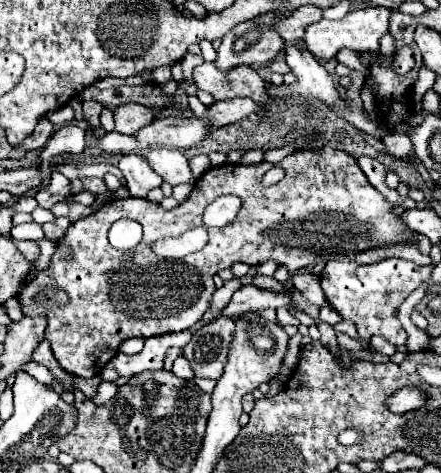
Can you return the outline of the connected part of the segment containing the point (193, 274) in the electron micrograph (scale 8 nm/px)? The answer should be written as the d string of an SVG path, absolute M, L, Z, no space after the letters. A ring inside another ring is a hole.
M317 149L317 151L295 151L287 155L283 161L279 161L279 167L285 171L285 177L267 189L259 185L263 173L271 169L271 163L257 163L257 165L221 165L213 167L203 177L197 179L193 185L191 195L187 201L177 205L171 211L165 211L159 203L147 201L147 199L113 199L99 207L89 217L83 217L69 225L63 239L57 241L55 255L51 259L49 267L43 269L43 273L35 273L31 279L25 279L17 299L21 303L21 311L27 317L45 315L47 317L47 329L45 339L51 343L55 359L61 363L61 367L77 377L93 377L103 371L103 367L117 355L119 345L123 339L129 337L153 337L173 331L183 331L195 325L215 291L213 275L219 269L227 269L237 261L243 261L247 265L259 265L269 259L277 261L279 265L285 265L289 271L301 269L305 265L317 263L327 253L351 253L351 251L363 251L371 247L379 247L385 243L401 243L401 241L415 241L415 233L409 231L397 215L393 215L393 207L385 197L367 181L355 159L339 149ZM221 195L237 195L243 203L237 213L237 217L225 225L225 227L209 227L209 241L203 251L197 251L193 255L187 255L183 259L161 259L153 253L151 245L161 237L179 237L181 233L199 227L203 211L209 203L213 203ZM129 217L143 225L143 239L135 249L119 251L113 249L107 231L115 219ZM45 287L59 287L65 289L71 297L71 303L65 307L53 307L51 303L33 305L31 299Z

